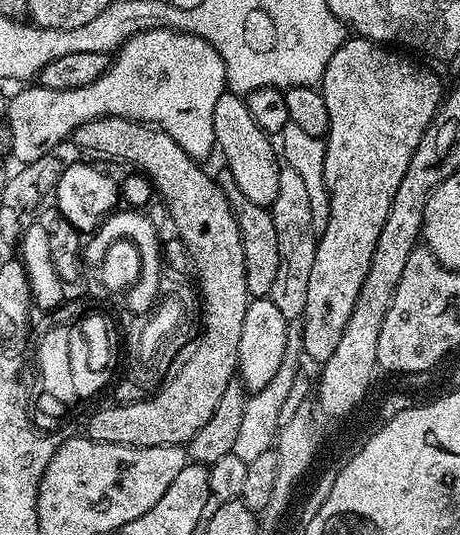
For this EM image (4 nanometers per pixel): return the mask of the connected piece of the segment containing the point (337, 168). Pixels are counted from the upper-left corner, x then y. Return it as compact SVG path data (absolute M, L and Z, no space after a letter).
M353 36L331 56L319 85L323 102L327 102L329 119L329 132L323 137L326 154L323 180L330 198L330 217L327 228L319 235L315 266L311 266L311 283L307 285L307 306L301 317L302 350L306 357L310 356L316 362L331 358L331 354L335 354L335 346L339 346L339 338L343 338L359 290L367 278L379 230L383 230L383 222L387 222L391 198L395 198L395 190L399 190L399 182L407 171L407 162L411 162L411 154L415 146L419 146L419 138L423 138L443 99L443 87L438 76L406 56L406 53L376 41Z

